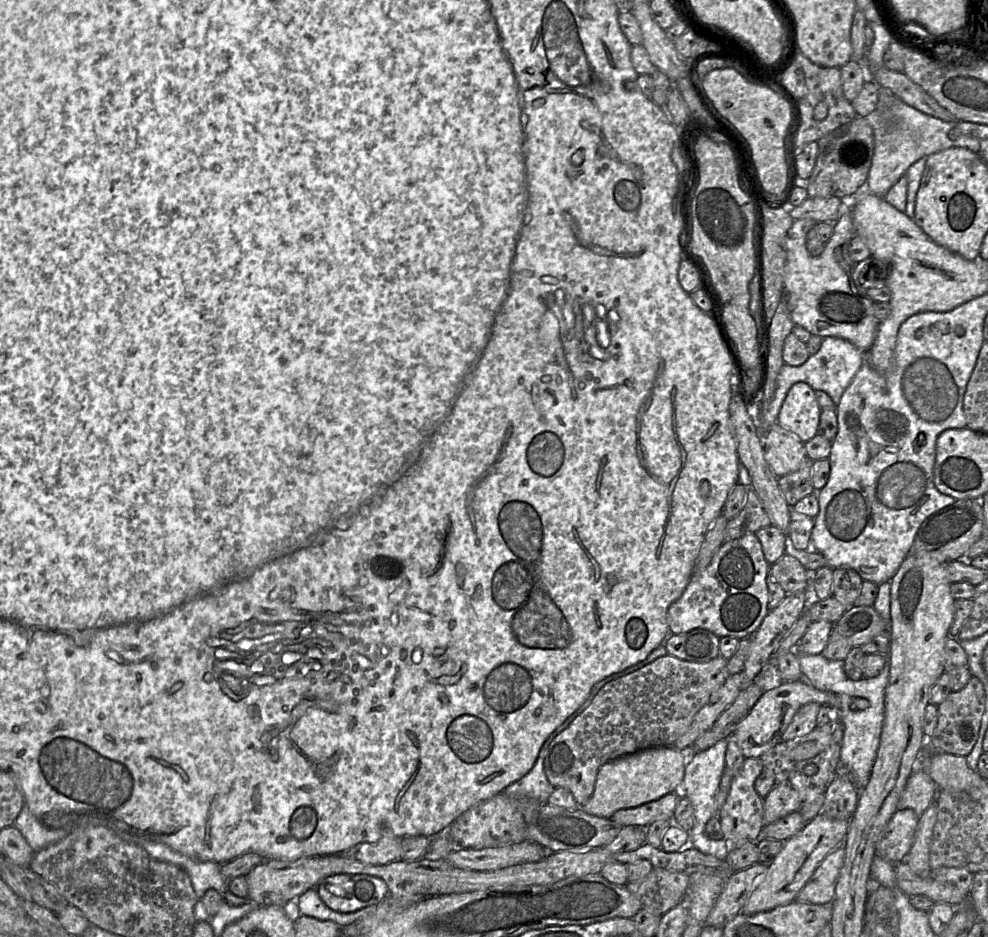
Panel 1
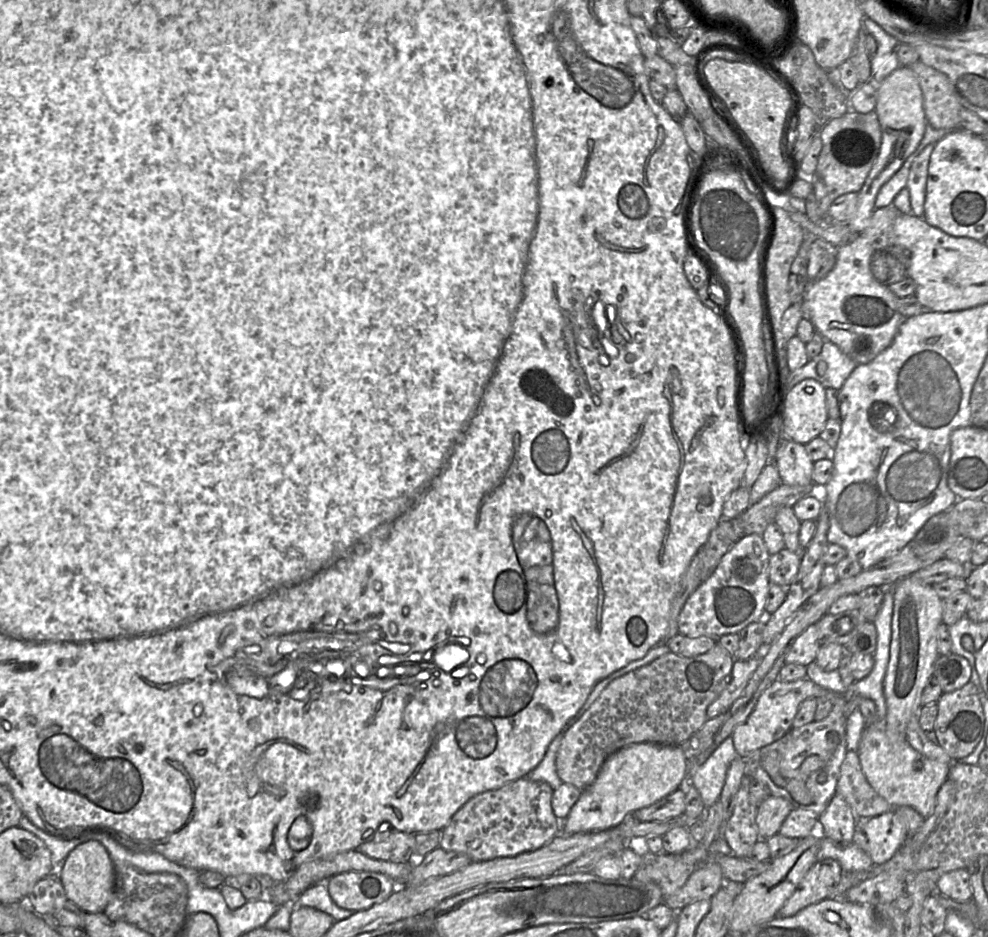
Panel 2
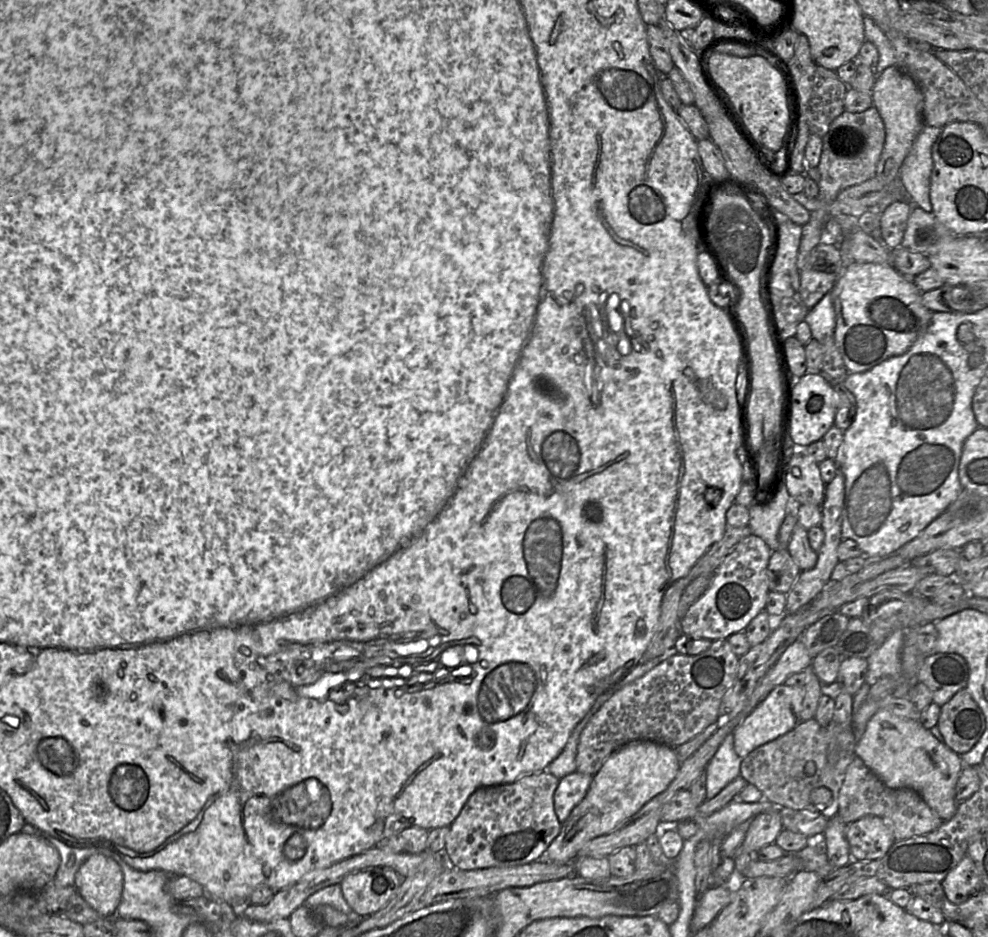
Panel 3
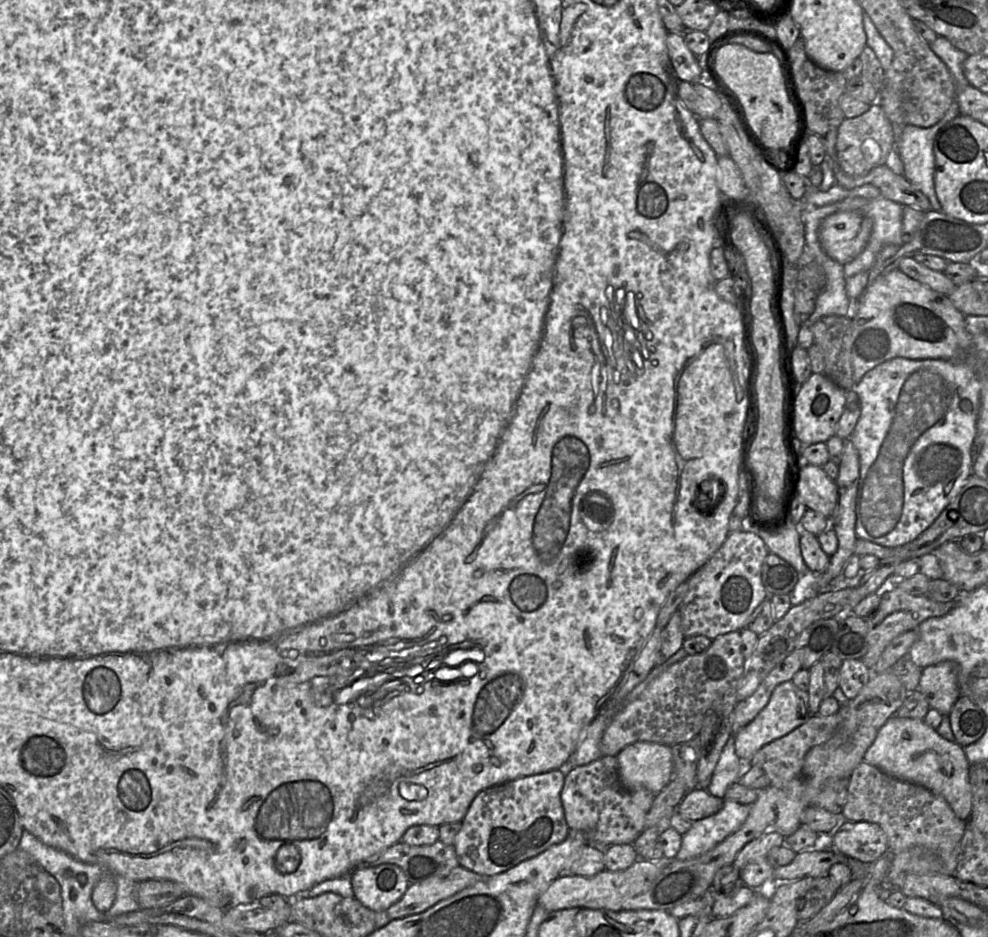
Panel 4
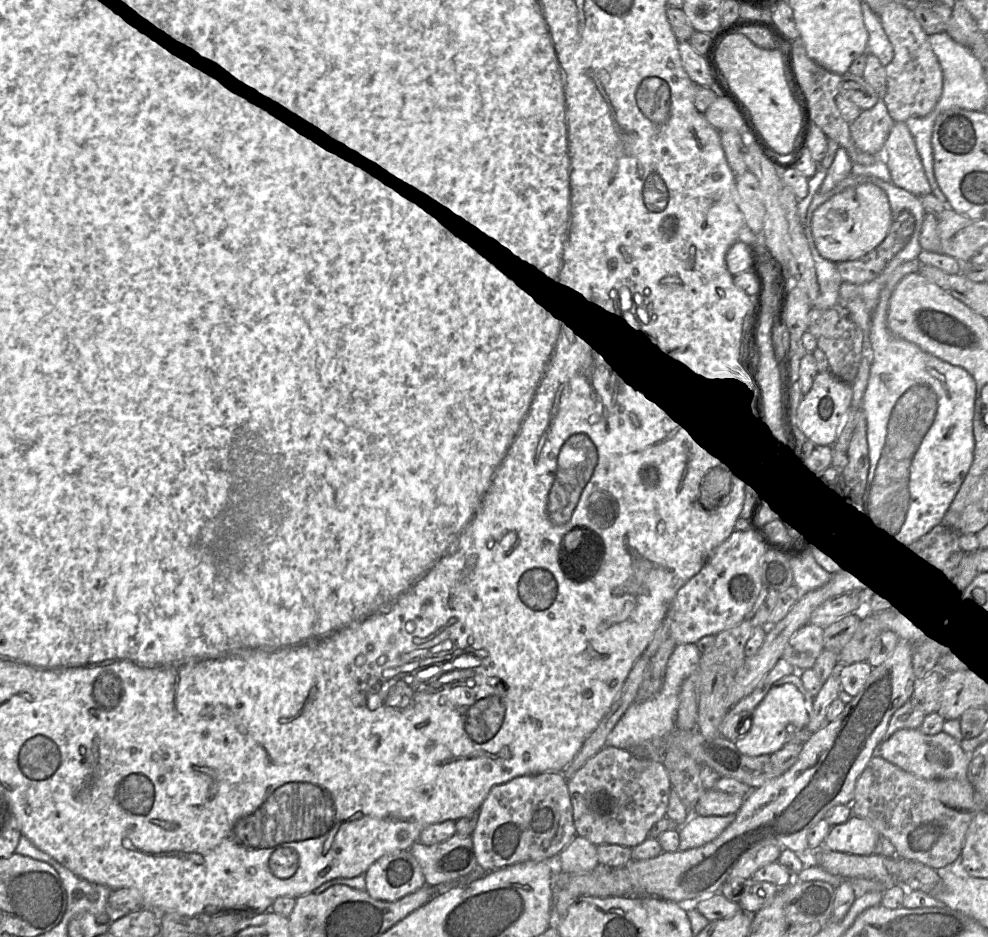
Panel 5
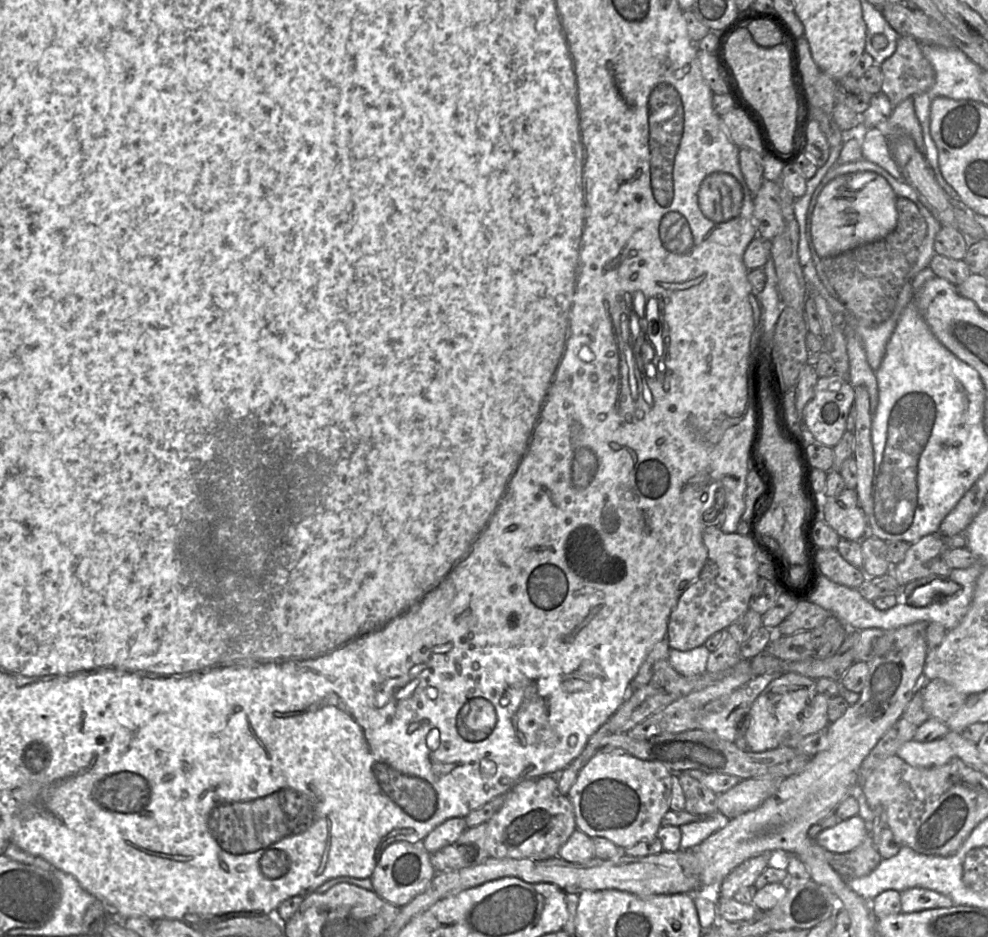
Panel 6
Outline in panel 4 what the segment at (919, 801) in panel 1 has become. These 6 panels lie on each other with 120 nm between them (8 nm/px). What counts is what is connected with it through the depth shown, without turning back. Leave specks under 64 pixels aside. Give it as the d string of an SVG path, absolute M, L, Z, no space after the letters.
M893 715L879 729L863 760L894 778L920 785L942 796L958 818L969 819L972 810L970 763L963 747L944 739L924 720Z

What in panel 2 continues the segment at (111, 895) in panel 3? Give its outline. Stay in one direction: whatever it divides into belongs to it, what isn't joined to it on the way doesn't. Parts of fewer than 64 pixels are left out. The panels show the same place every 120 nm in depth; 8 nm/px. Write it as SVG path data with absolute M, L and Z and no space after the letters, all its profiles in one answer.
M89 840L76 846L56 871L69 901L86 913L103 913L115 886L116 871L106 848Z

